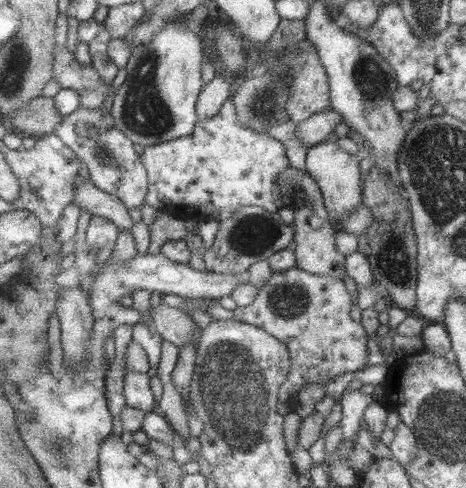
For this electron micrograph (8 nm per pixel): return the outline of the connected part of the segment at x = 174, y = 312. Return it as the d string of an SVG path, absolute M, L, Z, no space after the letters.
M163 302L152 308L152 318L156 325L155 329L164 340L173 342L180 348L192 340L196 322L179 308Z

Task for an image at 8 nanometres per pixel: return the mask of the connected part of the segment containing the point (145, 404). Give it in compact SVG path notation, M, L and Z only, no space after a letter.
M128 372L125 378L126 405L139 408L145 413L155 410L155 396L151 390L151 378L143 372Z

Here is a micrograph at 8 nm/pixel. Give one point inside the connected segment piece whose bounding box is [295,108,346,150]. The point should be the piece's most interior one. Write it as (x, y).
(319, 128)

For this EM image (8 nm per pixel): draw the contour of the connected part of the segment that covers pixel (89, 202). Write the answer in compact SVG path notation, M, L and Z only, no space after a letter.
M77 176L77 200L74 202L93 216L102 216L120 228L133 228L129 208L120 198L101 190L90 178Z

